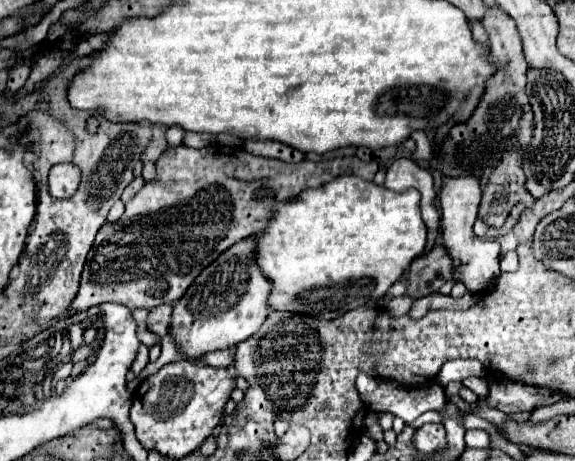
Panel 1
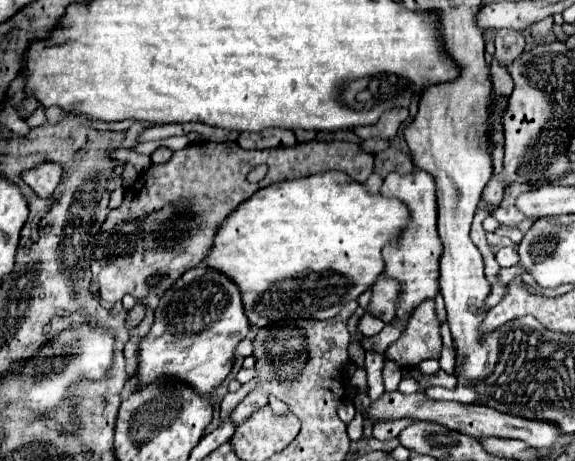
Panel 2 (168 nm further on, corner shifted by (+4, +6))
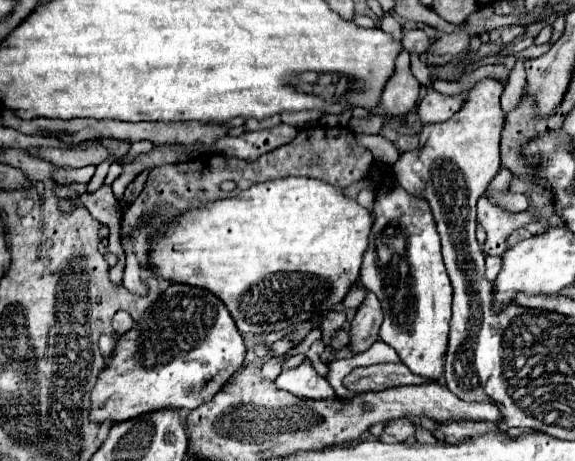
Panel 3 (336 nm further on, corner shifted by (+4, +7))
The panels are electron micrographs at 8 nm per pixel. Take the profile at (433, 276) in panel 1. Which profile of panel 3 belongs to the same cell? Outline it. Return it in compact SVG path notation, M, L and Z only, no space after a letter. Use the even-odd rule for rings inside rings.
M368 293L364 303L360 305L356 317L350 323L350 343L348 343L348 349L352 353L366 351L378 339L380 325L382 325L380 301L376 299L374 293Z

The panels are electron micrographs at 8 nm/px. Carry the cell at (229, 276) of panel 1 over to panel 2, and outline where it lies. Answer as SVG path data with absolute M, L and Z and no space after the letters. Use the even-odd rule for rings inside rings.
M204 264L184 272L180 280L158 302L150 334L140 342L138 386L150 384L160 376L172 376L190 384L196 392L208 394L230 372L234 346L248 334L250 322L242 310L242 294L234 280ZM154 348L158 358L154 358Z

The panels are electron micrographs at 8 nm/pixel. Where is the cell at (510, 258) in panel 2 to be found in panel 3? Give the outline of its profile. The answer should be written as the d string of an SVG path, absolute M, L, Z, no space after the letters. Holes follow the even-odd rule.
M486 257L486 279L490 283L494 283L498 271L500 271L500 265L502 265L500 257Z

